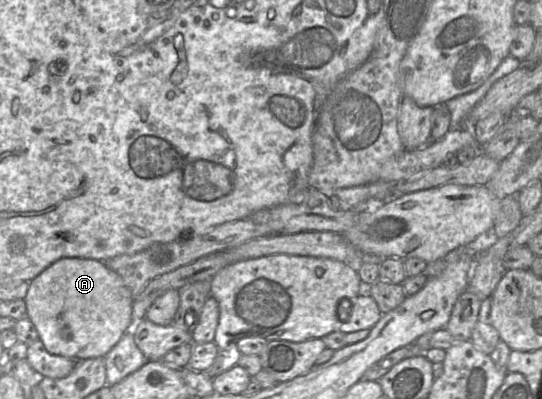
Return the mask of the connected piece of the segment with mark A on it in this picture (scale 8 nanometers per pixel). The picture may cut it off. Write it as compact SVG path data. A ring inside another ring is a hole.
M63 258L30 281L24 298L26 316L34 324L39 339L46 350L76 361L105 357L129 331L132 323L133 295L121 276L100 260L88 258Z

